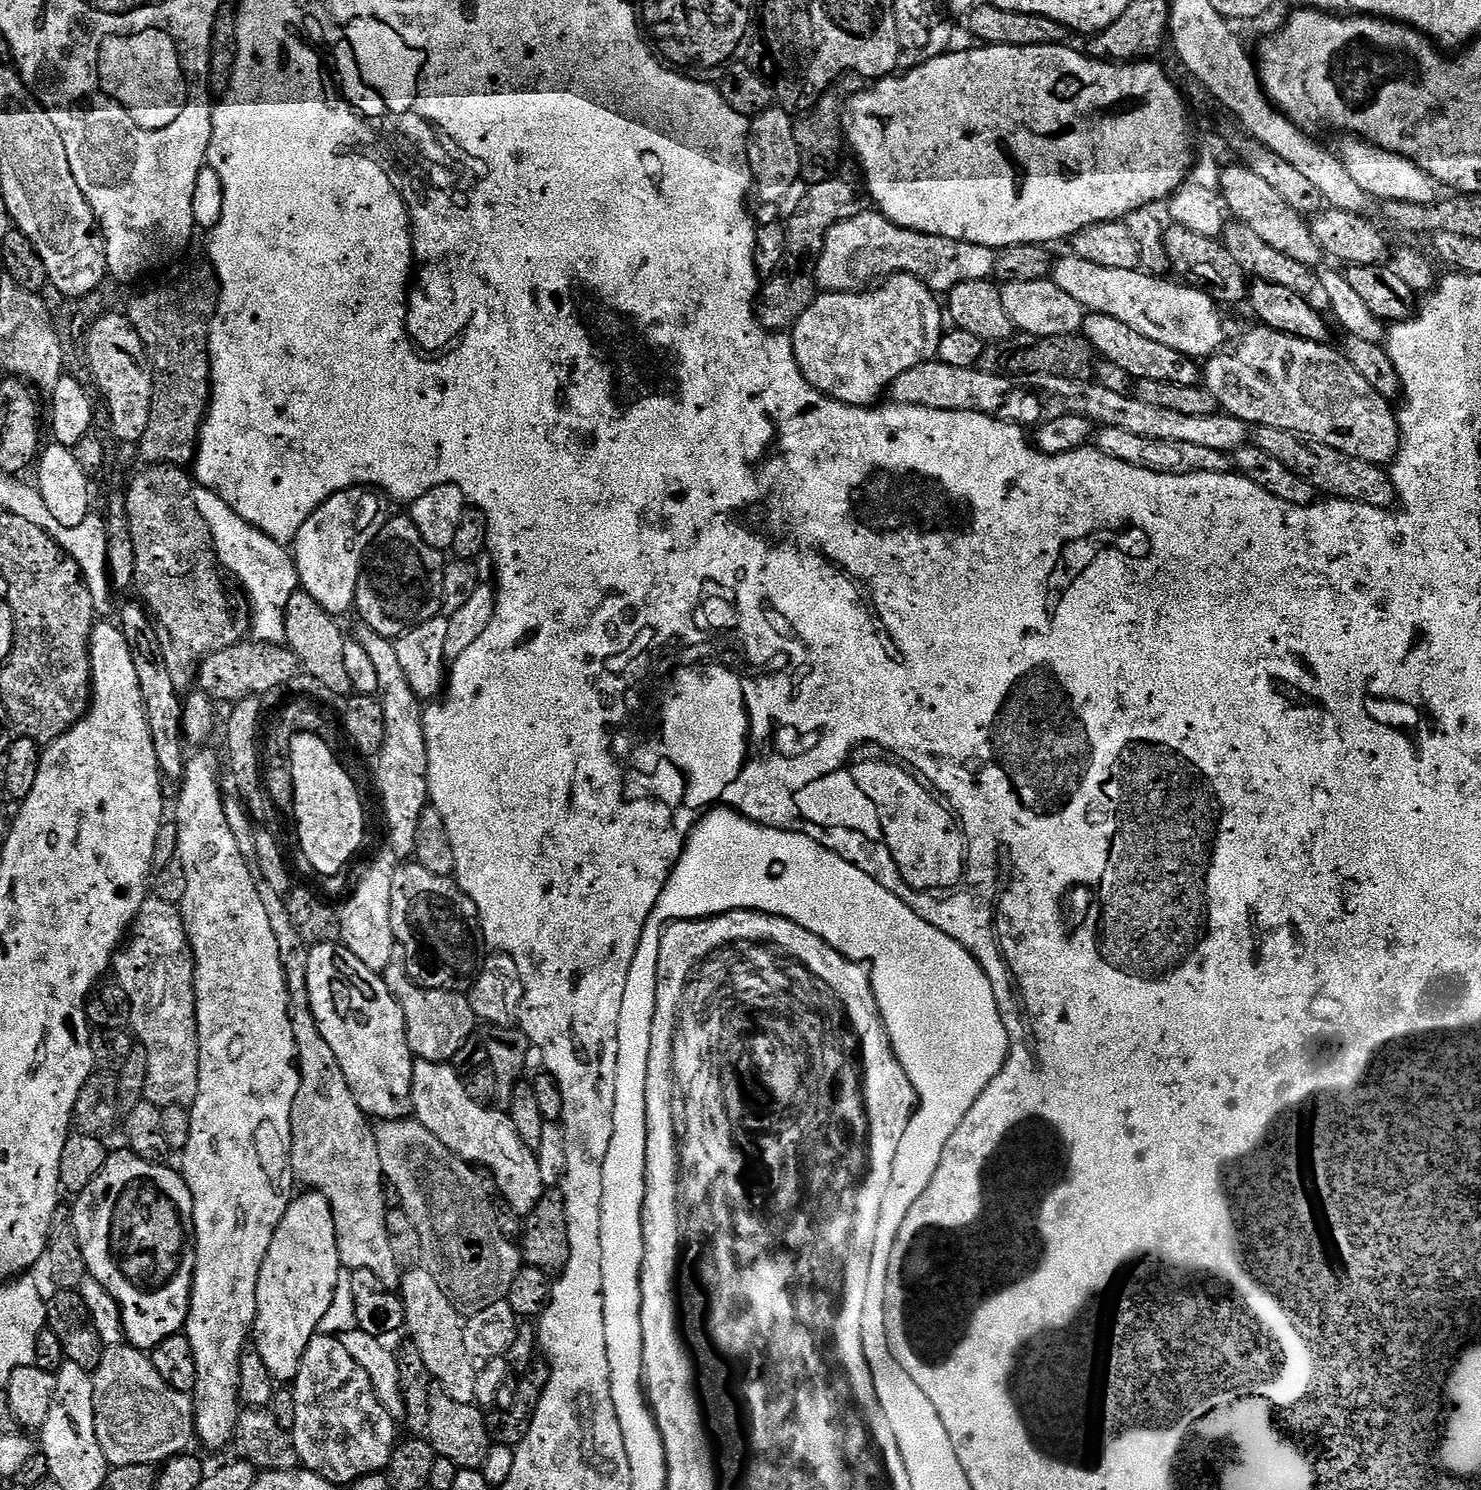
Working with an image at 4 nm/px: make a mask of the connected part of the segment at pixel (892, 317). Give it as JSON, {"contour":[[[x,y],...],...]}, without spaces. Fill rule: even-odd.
{"contour":[[[897,274],[887,277],[871,290],[821,291],[813,299],[807,314],[794,325],[797,339],[809,340],[810,376],[820,390],[844,398],[855,397],[852,395],[860,392],[859,399],[872,406],[883,392],[885,395],[891,389],[901,373],[899,367],[875,368],[875,364],[888,364],[904,356],[903,367],[913,368],[933,359],[939,353],[940,340],[946,333],[946,312],[940,309],[935,294],[927,286],[919,275]],[[888,296],[904,296],[904,304]]]}

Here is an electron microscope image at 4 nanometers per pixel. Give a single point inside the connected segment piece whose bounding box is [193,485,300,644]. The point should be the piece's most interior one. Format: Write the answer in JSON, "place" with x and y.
{"place":[266,572]}

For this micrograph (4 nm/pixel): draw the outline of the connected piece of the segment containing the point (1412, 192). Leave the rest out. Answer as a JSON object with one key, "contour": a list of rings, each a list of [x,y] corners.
{"contour":[[[1352,136],[1338,147],[1338,152],[1350,173],[1350,178],[1358,186],[1366,190],[1369,197],[1384,201],[1414,202],[1415,204],[1434,204],[1441,199],[1442,186],[1428,171],[1422,170],[1414,161],[1405,158],[1400,153],[1386,151],[1376,145]]]}

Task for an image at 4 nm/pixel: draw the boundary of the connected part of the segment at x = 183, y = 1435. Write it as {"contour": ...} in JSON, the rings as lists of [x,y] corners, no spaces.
{"contour":[[[120,1346],[115,1349],[111,1354],[112,1357],[109,1358],[108,1361],[105,1362],[104,1365],[100,1368],[100,1380],[98,1376],[98,1384],[102,1389],[102,1412],[108,1415],[108,1436],[112,1439],[112,1444],[116,1447],[116,1456],[114,1452],[114,1460],[117,1465],[125,1465],[125,1464],[152,1464],[155,1466],[163,1465],[173,1456],[178,1456],[189,1451],[188,1448],[194,1441],[197,1439],[197,1431],[196,1431],[196,1404],[194,1403],[193,1397],[189,1395],[187,1392],[180,1392],[176,1388],[171,1388],[159,1375],[156,1374],[155,1371],[148,1370],[148,1373],[144,1376],[144,1362],[146,1366],[146,1356],[143,1356],[140,1353],[141,1349],[136,1346]]]}

